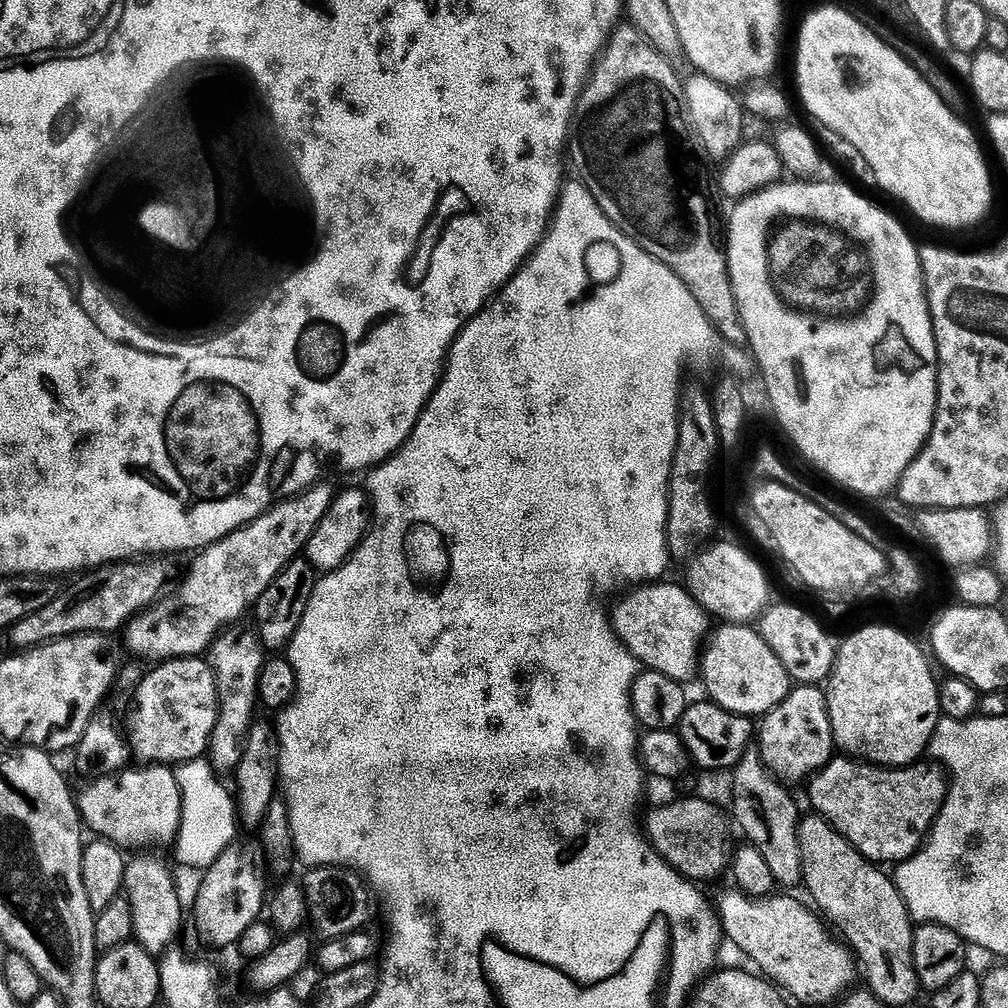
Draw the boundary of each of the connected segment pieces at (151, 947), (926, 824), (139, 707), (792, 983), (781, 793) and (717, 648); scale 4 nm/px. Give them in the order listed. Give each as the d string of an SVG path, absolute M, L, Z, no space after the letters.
M136 854L133 856L136 856L127 861L124 865L124 886L123 891L126 893L127 900L130 904L130 906L133 908L133 932L132 935L134 937L135 943L140 944L143 946L143 948L150 953L151 956L155 956L157 958L163 957L164 953L169 951L173 947L172 944L175 942L176 939L180 936L180 927L184 924L184 908L182 905L180 905L180 892L178 889L176 889L176 880L174 877L172 877L172 872L170 869L167 868L166 865L163 864L160 860L155 860L152 856L140 856L144 854Z
M834 758L827 766L821 768L819 772L811 777L810 783L807 785L807 787L809 786L808 796L812 799L813 806L816 807L813 809L825 818L829 824L832 824L865 859L873 861L880 866L887 866L886 864L892 866L901 860L908 860L920 849L920 845L924 843L928 833L932 831L932 823L935 822L936 816L940 813L940 808L944 805L944 799L948 797L949 781L946 779L945 773L931 763L928 763L929 765L924 763L917 762L906 768L887 769L855 758Z
M181 656L179 660L166 660L145 675L142 683L134 690L136 705L126 720L128 746L137 761L149 764L175 766L188 760L199 760L207 753L216 725L216 714L220 699L216 693L216 679L207 659L199 656Z
M737 888L724 891L714 904L721 933L758 966L757 971L761 975L772 979L787 995L792 994L800 1003L810 1006L824 1006L833 1001L834 1004L849 991L848 986L853 982L855 974L858 974L851 951L841 943L838 945L832 942L824 928L825 923L809 905L804 906L792 896L778 895L756 898Z
M748 748L733 770L733 819L746 834L745 838L759 850L779 885L790 885L802 877L801 848L798 829L801 812L781 781L765 766L757 749Z
M724 622L721 628L707 637L698 665L699 679L704 679L707 699L718 709L724 709L741 718L763 718L788 697L794 687L791 674L779 661L778 655L747 623Z

